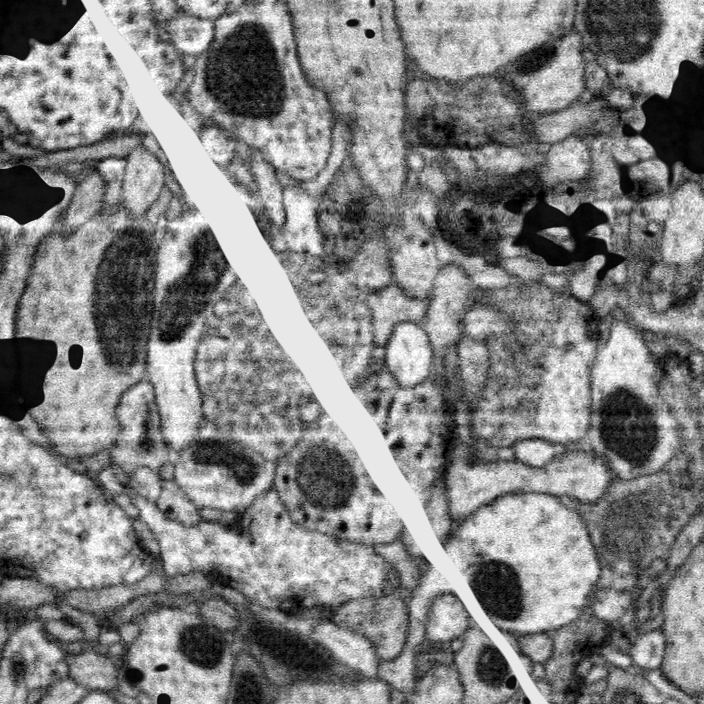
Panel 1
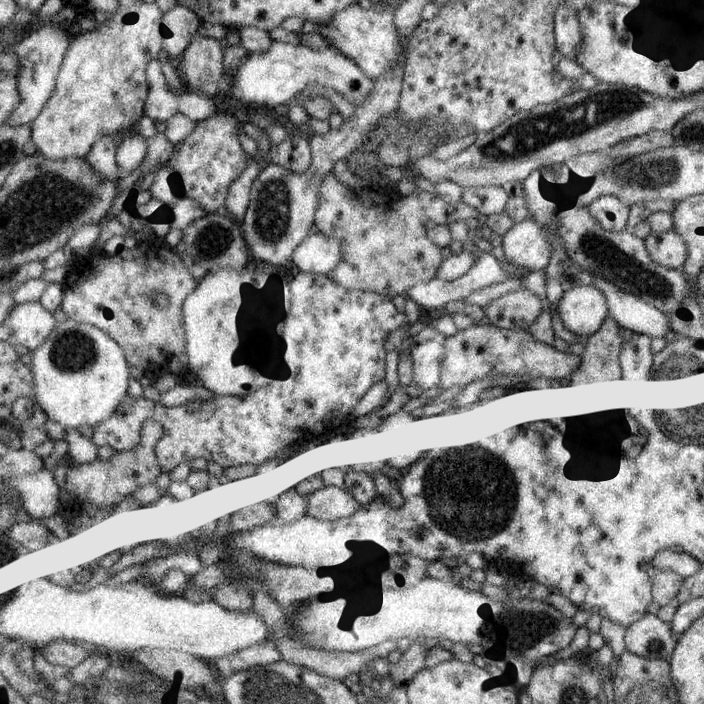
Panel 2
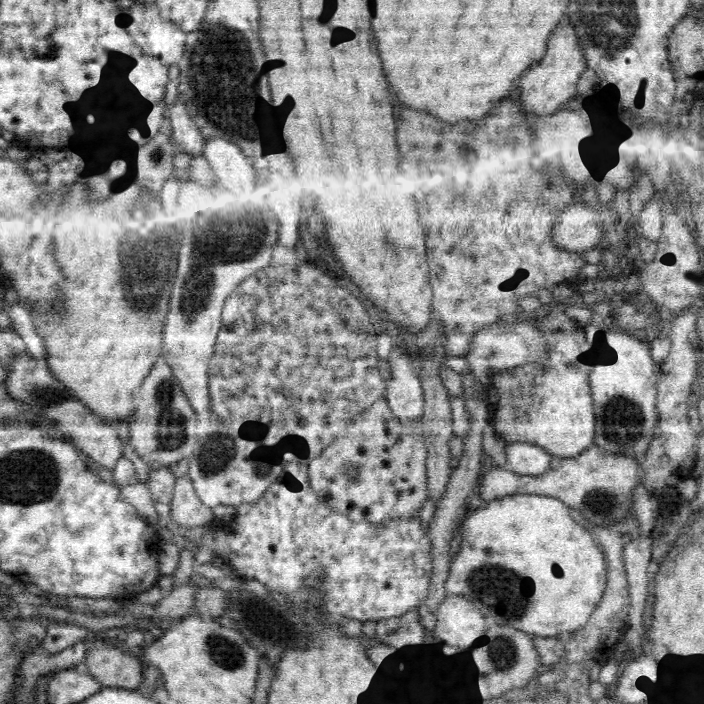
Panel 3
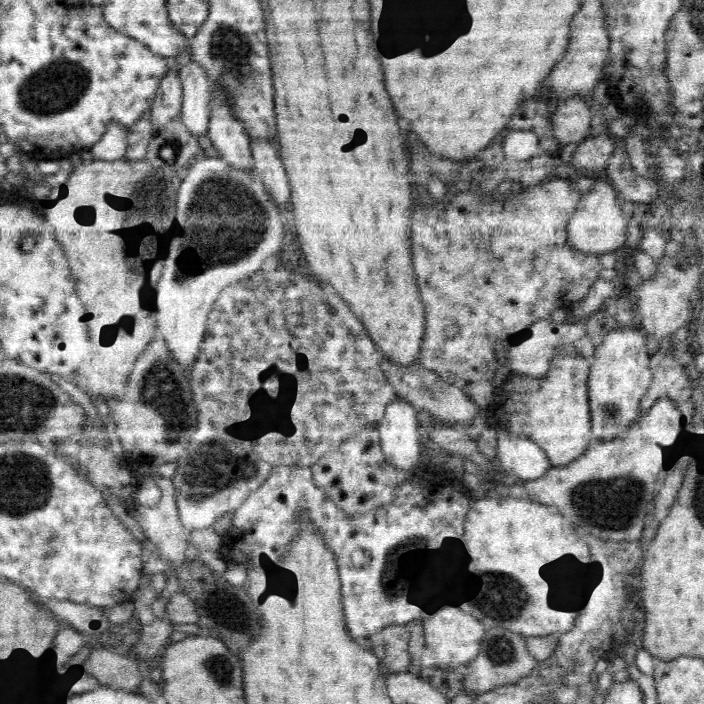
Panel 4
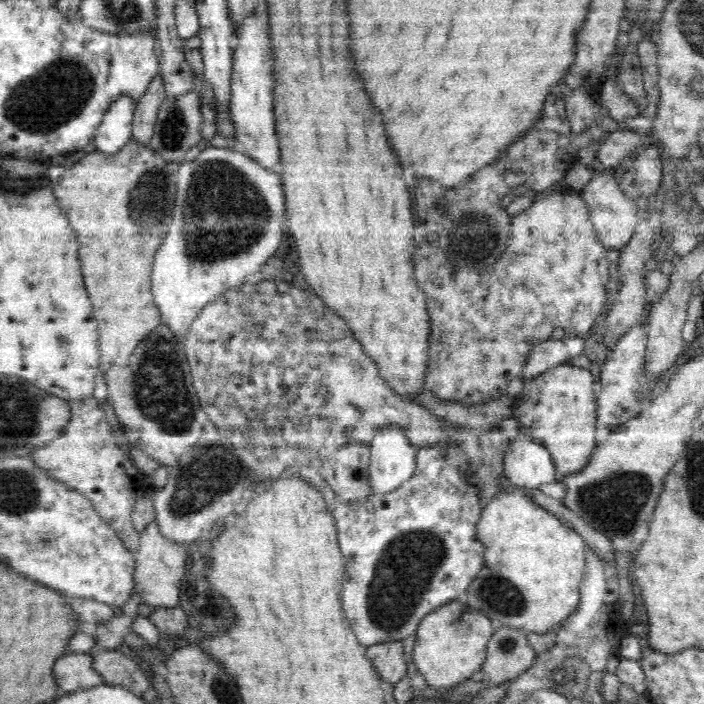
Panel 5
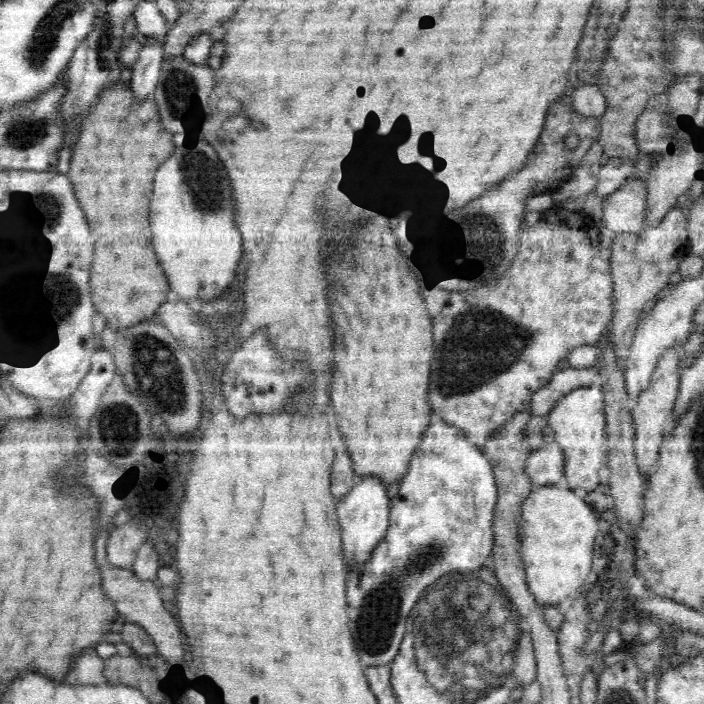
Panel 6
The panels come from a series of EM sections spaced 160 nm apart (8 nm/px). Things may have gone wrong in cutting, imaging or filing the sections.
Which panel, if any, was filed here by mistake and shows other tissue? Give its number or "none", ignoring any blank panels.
2

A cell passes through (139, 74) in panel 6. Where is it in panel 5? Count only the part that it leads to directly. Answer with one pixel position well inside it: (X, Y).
(116, 131)

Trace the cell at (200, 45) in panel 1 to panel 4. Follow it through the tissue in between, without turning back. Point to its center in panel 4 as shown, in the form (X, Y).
(143, 15)

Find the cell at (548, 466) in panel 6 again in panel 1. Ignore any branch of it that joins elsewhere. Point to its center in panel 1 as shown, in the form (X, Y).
(535, 453)

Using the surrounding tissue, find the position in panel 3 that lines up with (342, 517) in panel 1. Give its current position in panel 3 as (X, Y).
(362, 508)

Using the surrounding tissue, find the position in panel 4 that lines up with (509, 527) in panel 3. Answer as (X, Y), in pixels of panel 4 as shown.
(501, 528)

